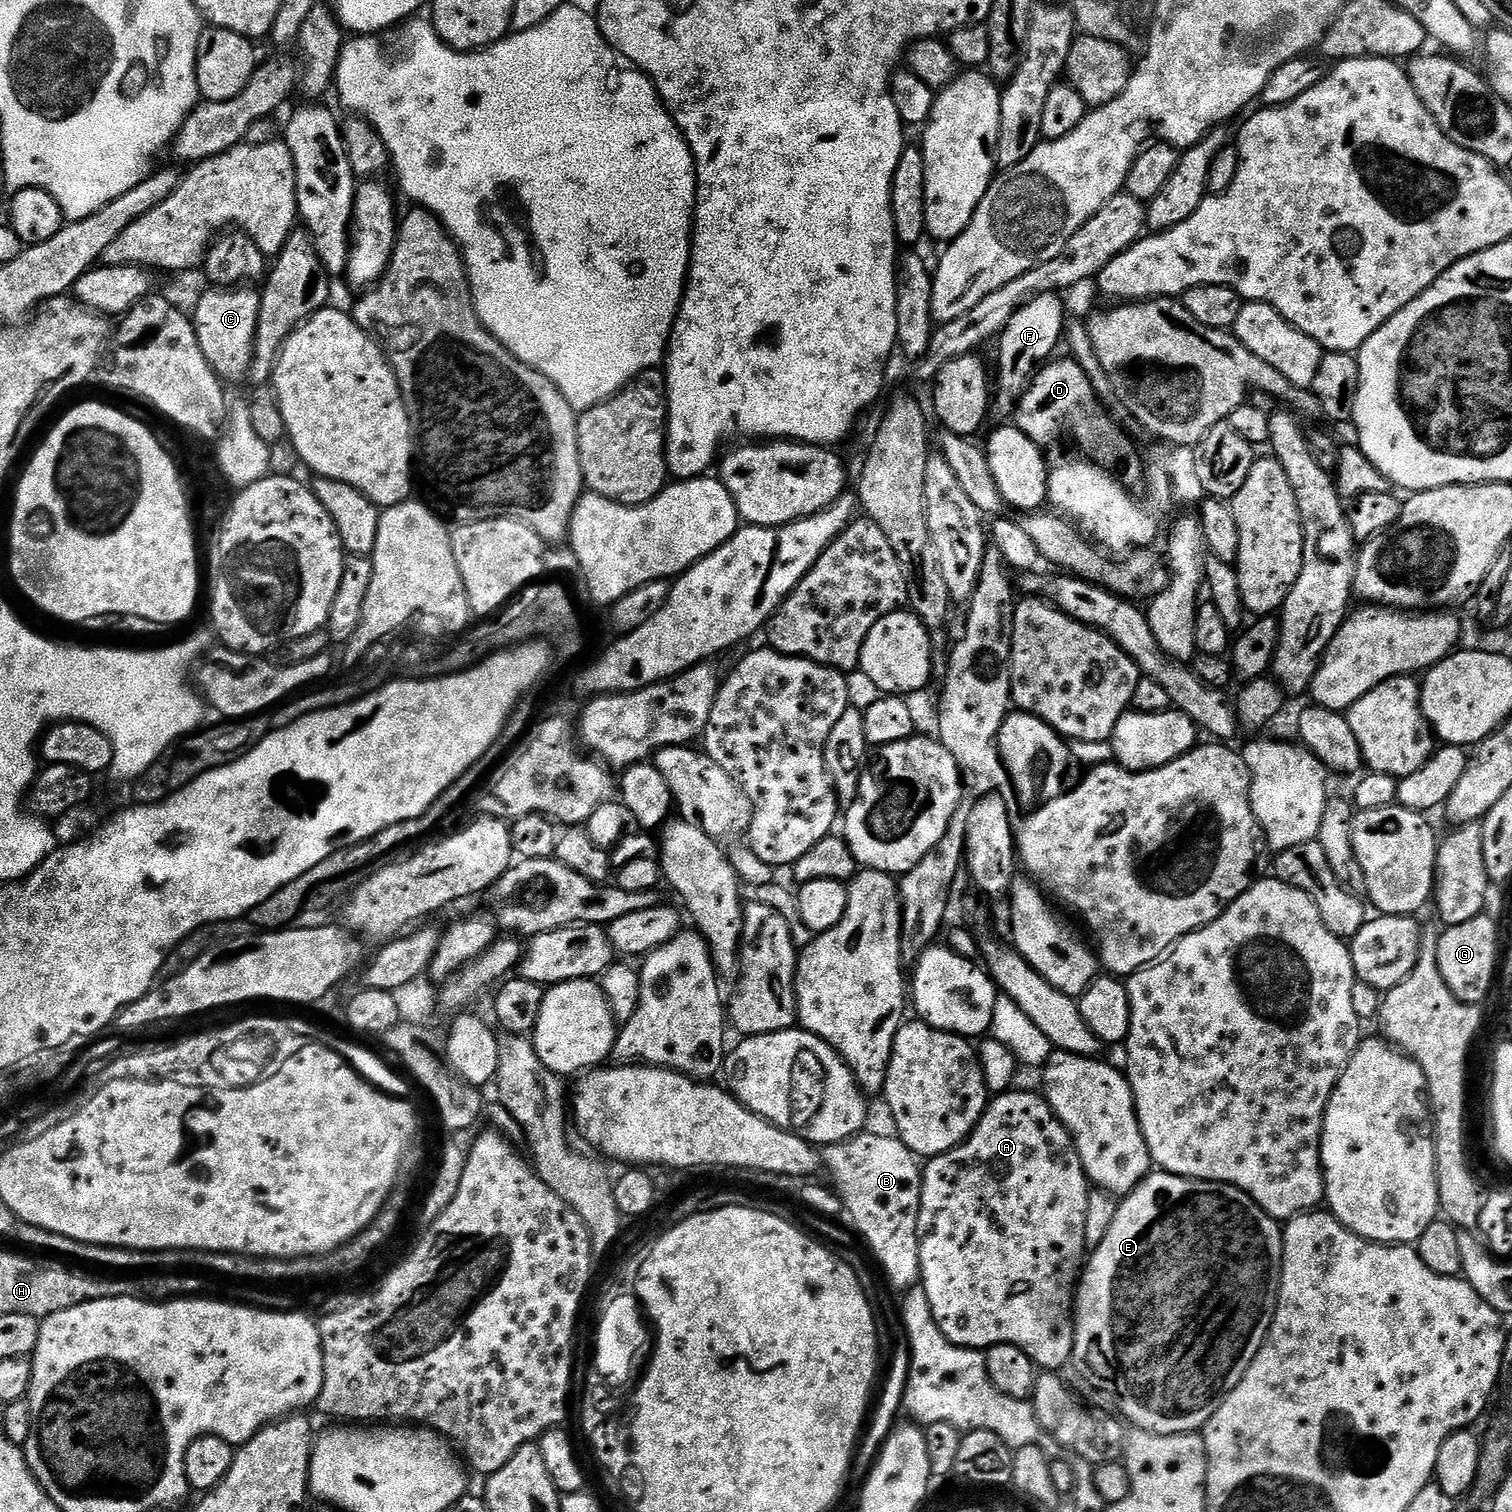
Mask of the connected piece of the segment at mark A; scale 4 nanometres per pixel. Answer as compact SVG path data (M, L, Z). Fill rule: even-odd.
M1009 1090L993 1095L989 1099L988 1109L982 1114L973 1132L957 1148L931 1157L923 1165L921 1206L917 1218L917 1234L920 1241L919 1283L926 1290L926 1298L930 1298L934 1322L938 1322L942 1334L946 1334L950 1343L956 1344L959 1348L977 1350L987 1350L995 1344L1013 1344L1035 1362L1037 1369L1060 1370L1063 1364L1067 1365L1071 1361L1074 1350L1074 1297L1086 1263L1086 1198L1090 1191L1090 1181L1078 1158L1072 1136L1053 1114L1048 1101L1037 1093L1035 1096L1032 1092L1016 1091Z

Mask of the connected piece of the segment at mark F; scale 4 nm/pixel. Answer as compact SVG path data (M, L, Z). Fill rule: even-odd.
M1047 292L1046 294L1038 294L1038 298L1034 298L1030 302L1026 302L1026 306L1022 306L1014 314L1014 318L1010 318L1010 322L1006 322L1006 326L1000 332L998 337L998 345L1000 349L996 352L996 372L994 368L994 412L1000 416L1004 416L1013 411L1016 405L1020 403L1020 395L1027 390L1029 384L1032 383L1033 376L1040 371L1041 367L1053 359L1056 347L1061 347L1062 337L1064 334L1064 321L1066 319L1064 311L1063 299L1055 292Z

